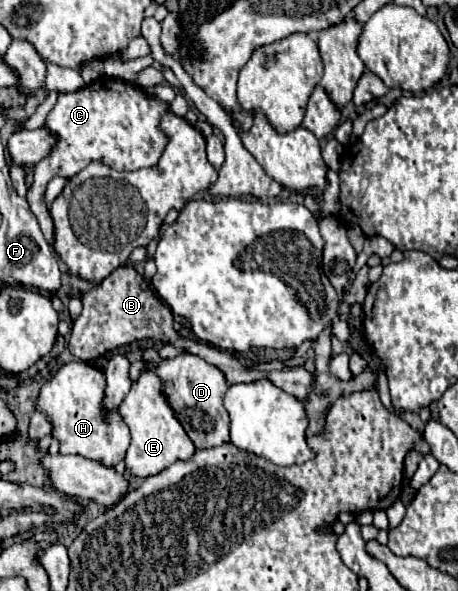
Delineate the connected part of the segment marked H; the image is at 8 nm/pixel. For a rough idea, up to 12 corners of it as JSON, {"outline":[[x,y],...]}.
{"outline":[[63,365],[35,409],[59,453],[103,465],[125,459],[131,435],[103,409],[105,375]]}

